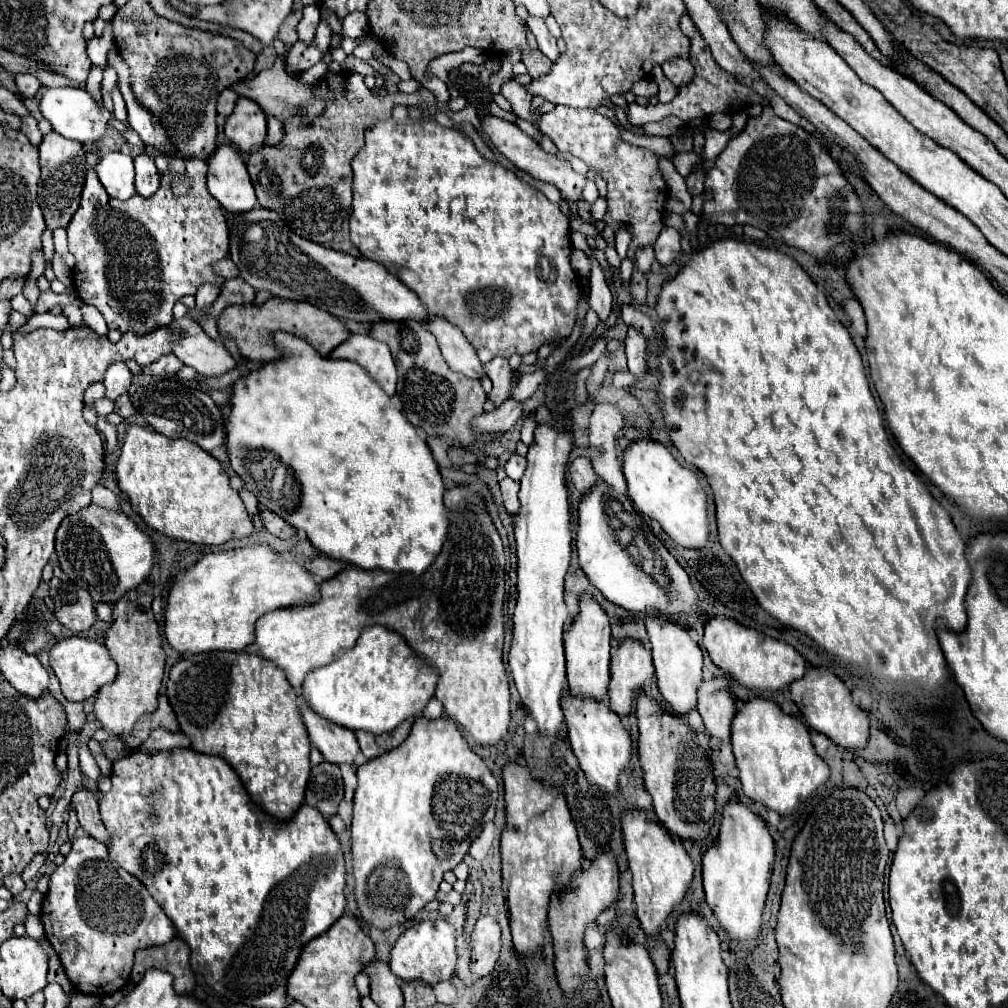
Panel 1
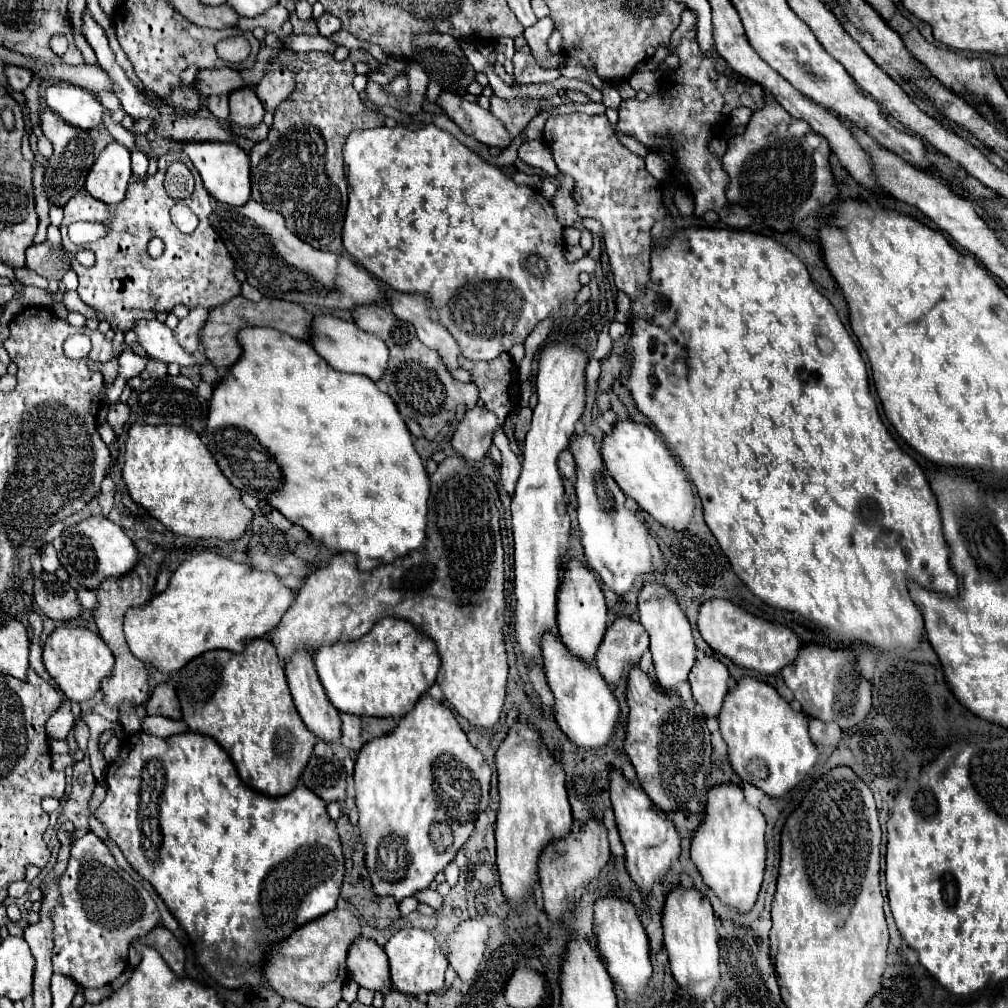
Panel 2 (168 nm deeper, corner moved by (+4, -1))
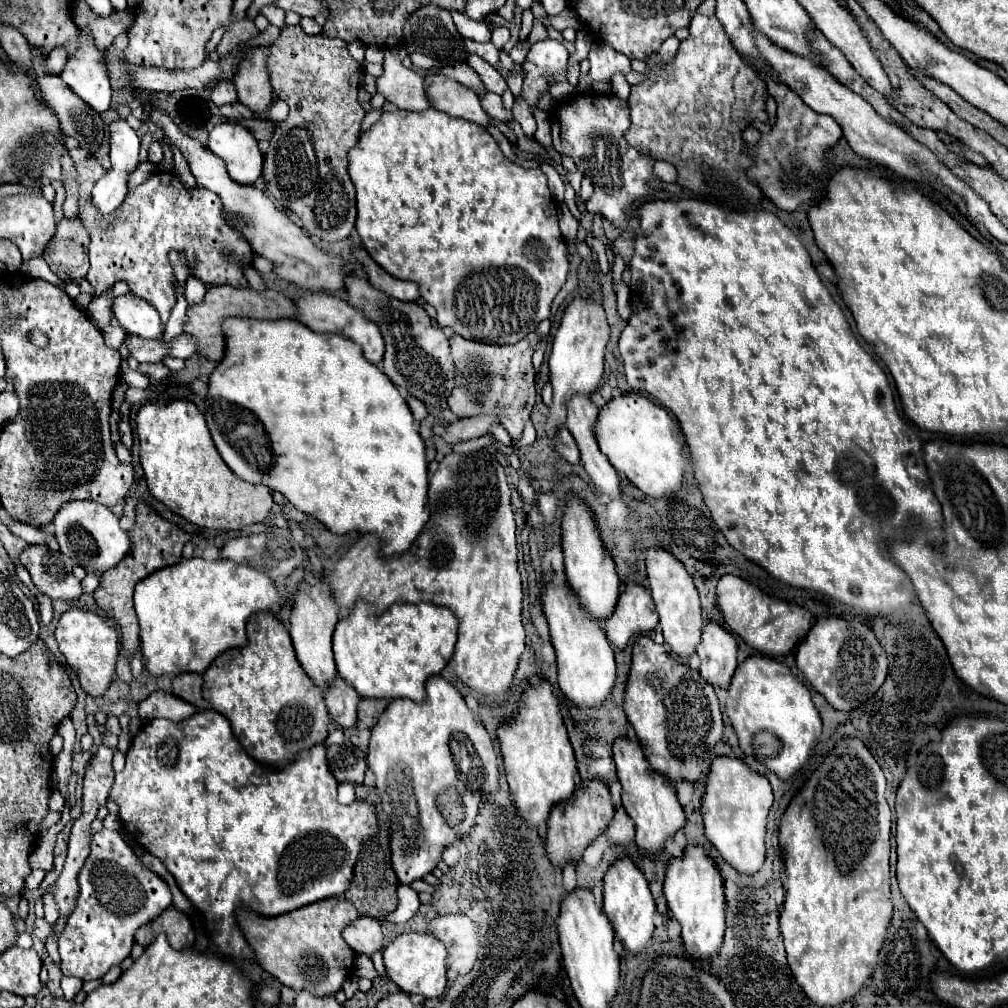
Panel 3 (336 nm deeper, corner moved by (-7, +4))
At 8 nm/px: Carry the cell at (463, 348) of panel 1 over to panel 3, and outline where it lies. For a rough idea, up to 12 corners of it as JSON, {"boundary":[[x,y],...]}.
{"boundary":[[355,248],[377,290],[401,302],[415,302],[419,286],[389,274],[365,252]]}

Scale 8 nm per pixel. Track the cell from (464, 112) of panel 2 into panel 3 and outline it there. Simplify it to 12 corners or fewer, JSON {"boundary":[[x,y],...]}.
{"boundary":[[443,74],[425,76],[433,108],[493,126],[479,96]]}

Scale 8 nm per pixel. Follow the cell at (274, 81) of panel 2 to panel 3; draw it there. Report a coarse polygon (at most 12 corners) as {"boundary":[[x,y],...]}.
{"boundary":[[275,100],[269,118],[281,122],[287,118],[287,104]]}

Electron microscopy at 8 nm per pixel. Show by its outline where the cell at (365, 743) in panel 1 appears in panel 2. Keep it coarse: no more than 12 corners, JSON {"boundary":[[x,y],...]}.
{"boundary":[[342,713],[340,743],[358,751],[360,739],[360,719]]}

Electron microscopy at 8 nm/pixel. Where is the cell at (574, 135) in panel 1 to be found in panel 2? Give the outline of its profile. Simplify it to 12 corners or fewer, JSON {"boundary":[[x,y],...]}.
{"boundary":[[548,117],[544,141],[598,219],[616,287],[648,281],[660,183],[608,117]]}

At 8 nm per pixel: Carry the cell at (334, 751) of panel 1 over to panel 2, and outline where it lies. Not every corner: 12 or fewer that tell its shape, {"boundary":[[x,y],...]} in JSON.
{"boundary":[[310,653],[286,677],[296,709],[320,739],[340,741],[340,713],[326,701]]}

